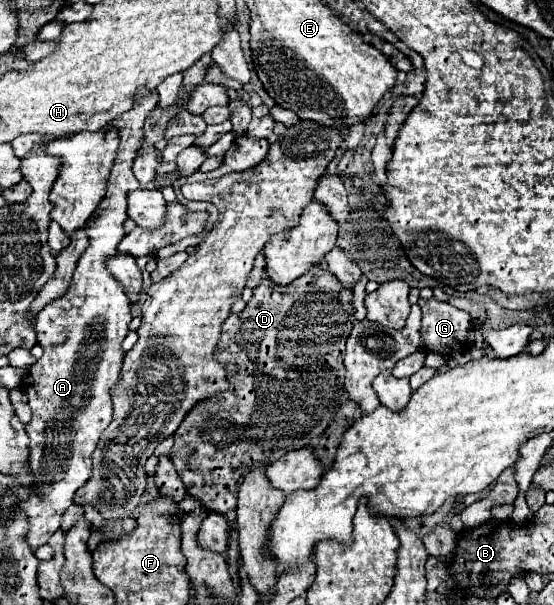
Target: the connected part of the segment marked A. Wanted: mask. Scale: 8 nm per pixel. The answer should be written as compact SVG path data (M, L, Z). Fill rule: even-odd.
M139 94L139 102L135 102L135 106L127 114L121 114L119 118L113 120L115 128L119 130L121 142L119 142L103 204L95 212L97 220L91 222L89 232L87 232L91 238L91 244L85 250L85 254L79 258L77 268L73 272L71 286L67 288L67 292L61 298L49 302L37 314L37 324L35 324L37 342L43 346L45 352L35 362L35 366L31 366L29 378L27 378L27 388L25 388L25 394L29 398L29 406L33 412L33 418L25 426L25 432L29 436L29 450L31 450L29 452L29 470L31 470L31 476L35 478L35 494L31 494L29 500L19 504L19 506L23 506L23 510L27 510L27 516L29 516L27 542L33 550L41 544L47 544L51 534L61 526L61 514L73 502L75 492L91 478L91 456L97 448L97 442L99 442L103 430L111 422L111 414L113 414L111 388L121 380L121 368L123 368L123 358L125 358L121 342L129 332L131 302L125 296L121 284L117 284L115 278L107 272L103 262L107 260L107 256L117 254L117 244L121 242L121 238L125 234L123 222L127 220L127 212L125 212L127 210L127 200L125 200L127 192L136 189L155 189L155 180L143 185L131 171L133 158L137 156L137 148L143 146L143 132L141 132L143 122L145 122L149 110L153 110L155 102L157 102L157 94L147 94L147 96Z

